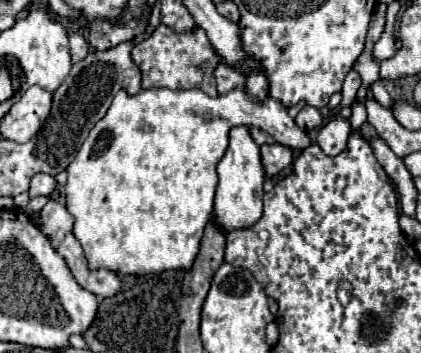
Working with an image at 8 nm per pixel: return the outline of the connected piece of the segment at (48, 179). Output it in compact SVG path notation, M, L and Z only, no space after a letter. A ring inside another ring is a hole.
M37 173L37 175L33 175L33 179L31 179L29 197L39 197L39 195L49 197L49 195L55 191L55 187L57 187L55 177L45 175L45 173Z

